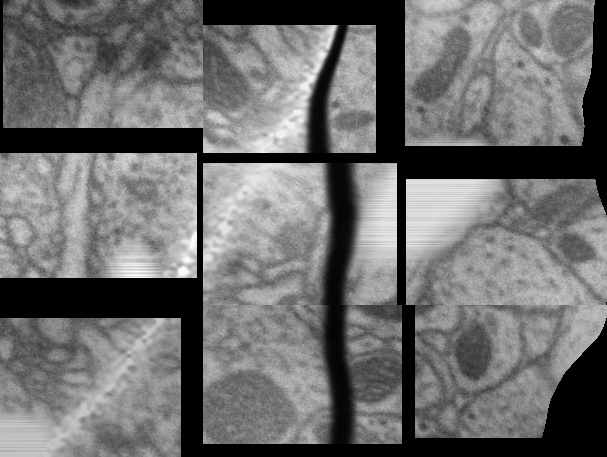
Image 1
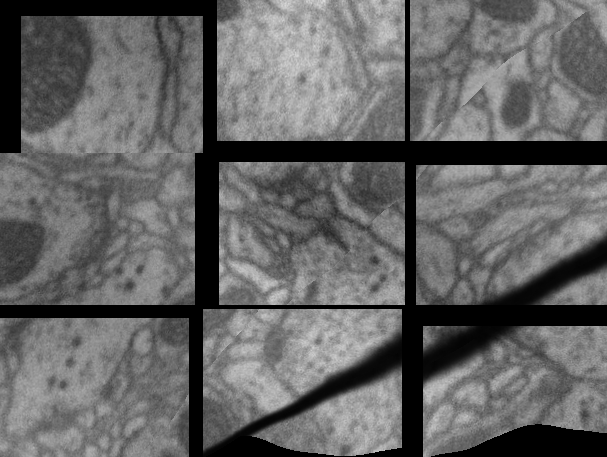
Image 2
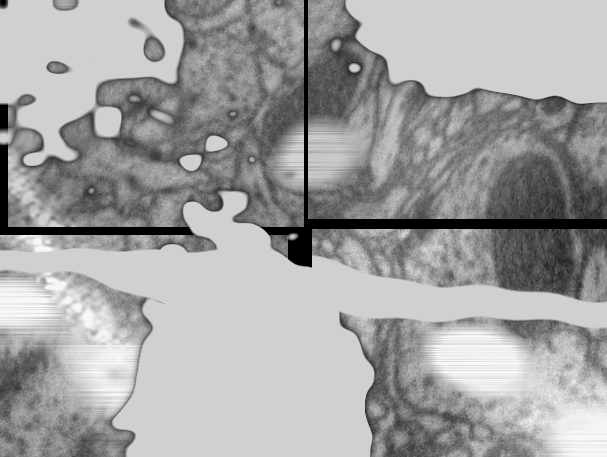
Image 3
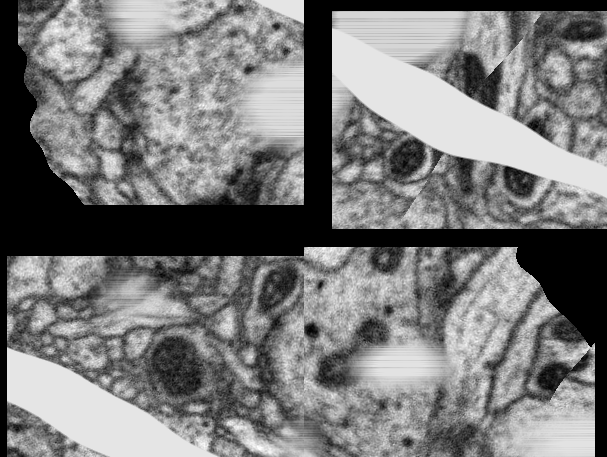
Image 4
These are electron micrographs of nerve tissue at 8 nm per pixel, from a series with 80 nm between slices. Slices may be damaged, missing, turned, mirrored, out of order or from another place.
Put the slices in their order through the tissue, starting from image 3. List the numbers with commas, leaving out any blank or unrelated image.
3, 2, 1, 4

